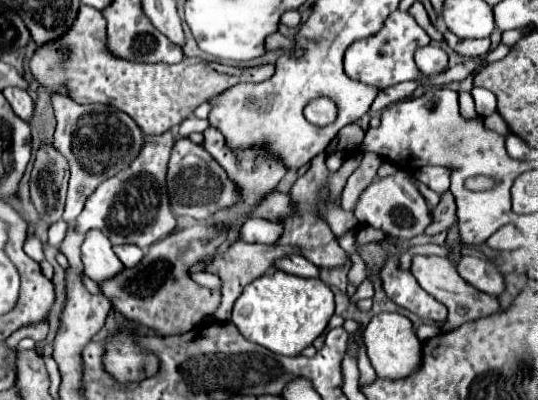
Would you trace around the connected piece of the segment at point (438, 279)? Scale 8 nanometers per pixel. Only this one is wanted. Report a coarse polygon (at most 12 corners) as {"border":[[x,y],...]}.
{"border":[[415,256],[419,286],[449,310],[453,330],[499,310],[447,258]]}

